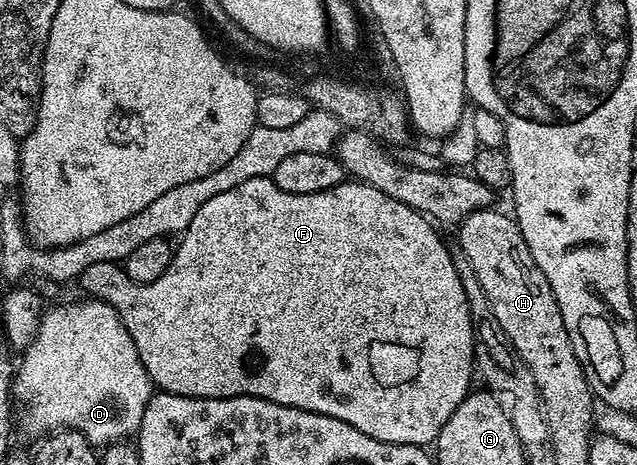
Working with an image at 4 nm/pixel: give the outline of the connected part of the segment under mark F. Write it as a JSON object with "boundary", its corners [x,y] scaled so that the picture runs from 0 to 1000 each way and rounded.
{"boundary":[[[405,381],[403,385],[385,385],[385,394],[372,394],[372,402],[359,402],[359,411],[347,411],[347,419],[334,419],[334,428],[328,428],[328,437],[316,443],[316,454],[309,454],[309,462],[303,462],[303,480],[297,480],[297,488],[287,495],[279,512],[281,529],[279,523],[273,529],[264,578],[250,600],[242,600],[240,606],[226,613],[212,611],[199,596],[192,568],[166,561],[165,566],[140,566],[140,574],[133,574],[133,583],[127,583],[121,613],[137,628],[132,632],[138,641],[166,647],[184,669],[184,677],[196,695],[196,712],[203,712],[203,720],[209,729],[209,746],[215,746],[215,763],[221,763],[221,781],[245,839],[292,854],[402,854],[429,867],[441,867],[447,875],[477,880],[487,888],[502,888],[516,892],[523,901],[535,901],[542,910],[548,910],[548,918],[560,918],[560,927],[567,927],[598,953],[670,961],[675,959],[675,948],[678,955],[688,942],[692,918],[699,918],[699,910],[705,910],[705,892],[711,892],[711,884],[717,884],[722,867],[733,856],[733,847],[741,843],[739,802],[743,811],[747,800],[746,723],[736,677],[736,652],[730,643],[730,617],[724,617],[724,591],[717,591],[710,538],[702,538],[702,527],[689,512],[688,497],[691,499],[662,458],[644,449],[641,441],[623,428],[611,428],[611,419],[604,419],[604,411],[592,411],[592,402],[571,398],[556,385],[540,387],[538,396],[523,402],[516,411],[498,411],[498,419],[460,419],[454,411],[441,411],[441,402],[435,402],[435,394],[425,381]]]}

